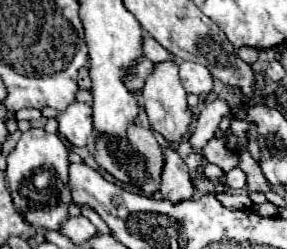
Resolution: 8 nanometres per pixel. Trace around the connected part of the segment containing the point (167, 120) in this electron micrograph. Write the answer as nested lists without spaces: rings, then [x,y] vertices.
[[[176,59],[154,63],[152,75],[146,77],[142,97],[144,97],[144,109],[148,113],[152,129],[162,133],[166,141],[178,143],[182,139],[182,135],[186,133],[192,115],[190,115],[188,105],[186,105],[186,91],[184,91],[180,77],[178,77],[178,61]]]

